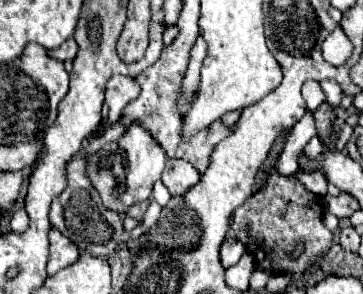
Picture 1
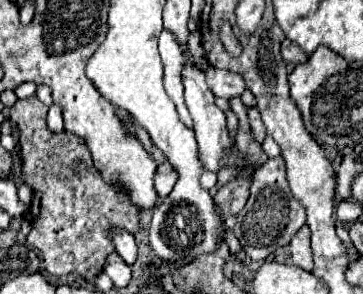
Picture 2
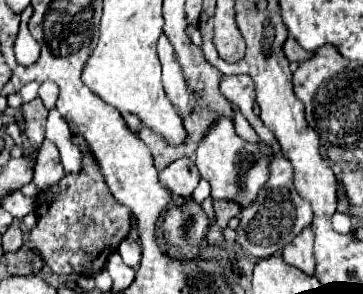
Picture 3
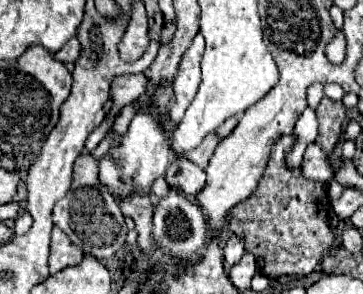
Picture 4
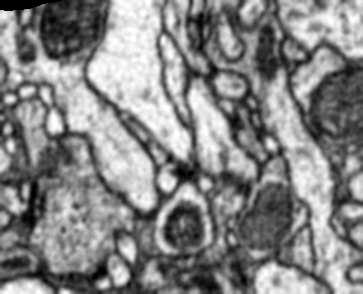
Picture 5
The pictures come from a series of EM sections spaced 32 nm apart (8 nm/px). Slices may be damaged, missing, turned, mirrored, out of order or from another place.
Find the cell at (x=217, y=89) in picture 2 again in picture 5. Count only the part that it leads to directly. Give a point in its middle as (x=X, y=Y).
(x=227, y=85)

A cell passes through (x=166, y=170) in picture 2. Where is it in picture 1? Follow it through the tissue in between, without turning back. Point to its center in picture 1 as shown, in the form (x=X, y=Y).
(x=178, y=176)

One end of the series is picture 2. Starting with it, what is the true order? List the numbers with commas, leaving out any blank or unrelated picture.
2, 5, 4, 3, 1

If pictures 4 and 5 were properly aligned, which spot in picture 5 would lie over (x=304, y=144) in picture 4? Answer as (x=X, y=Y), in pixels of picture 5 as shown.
(x=58, y=144)

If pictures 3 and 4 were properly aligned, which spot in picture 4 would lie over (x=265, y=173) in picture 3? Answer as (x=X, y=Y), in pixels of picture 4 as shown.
(x=97, y=173)

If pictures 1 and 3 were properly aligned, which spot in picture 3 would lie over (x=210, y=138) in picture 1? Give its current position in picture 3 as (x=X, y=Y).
(x=152, y=138)

